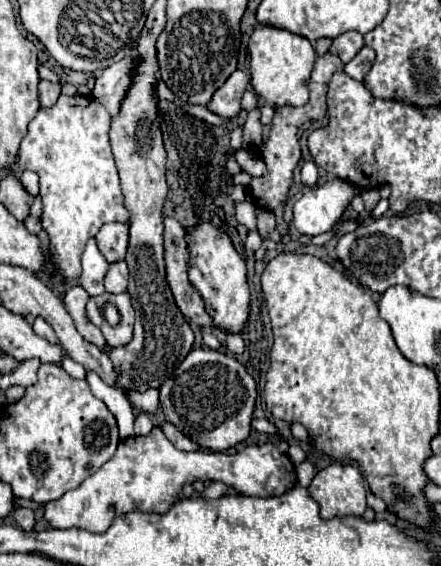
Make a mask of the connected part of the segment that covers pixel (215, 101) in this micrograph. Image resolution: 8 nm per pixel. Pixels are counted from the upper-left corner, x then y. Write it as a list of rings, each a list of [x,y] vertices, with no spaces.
[[[236,70],[222,88],[216,90],[214,98],[210,100],[208,108],[214,112],[214,114],[220,114],[220,116],[238,116],[240,114],[240,100],[248,88],[248,76],[242,72],[242,70]]]

